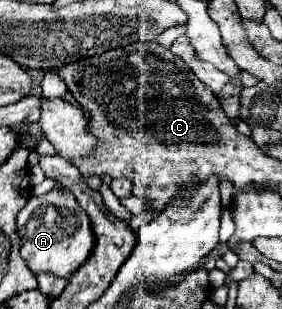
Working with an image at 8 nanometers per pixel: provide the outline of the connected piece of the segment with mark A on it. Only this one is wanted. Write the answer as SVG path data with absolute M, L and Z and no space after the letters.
M59 187L27 201L17 215L17 233L21 239L21 257L35 275L49 273L53 277L69 277L89 257L95 245L87 213L71 193L63 193Z

